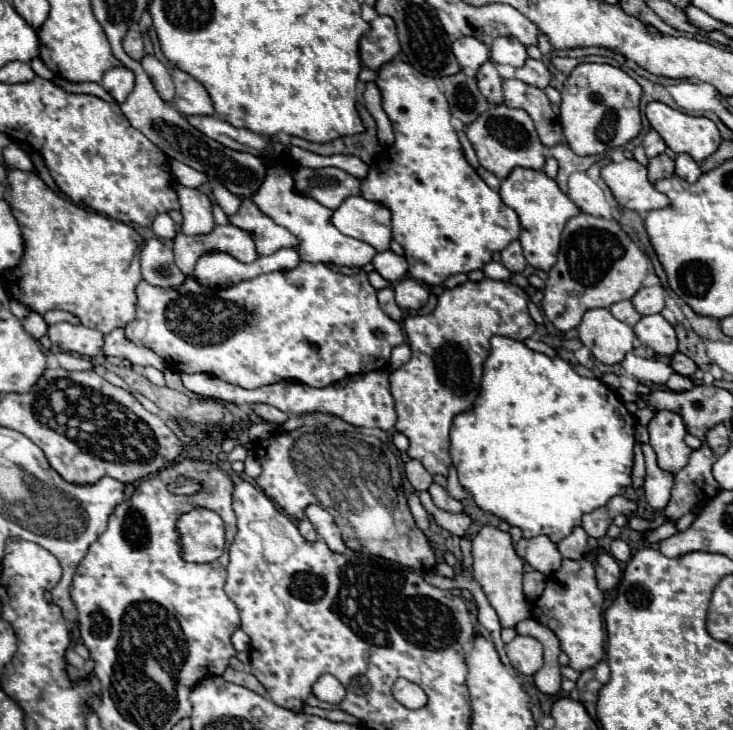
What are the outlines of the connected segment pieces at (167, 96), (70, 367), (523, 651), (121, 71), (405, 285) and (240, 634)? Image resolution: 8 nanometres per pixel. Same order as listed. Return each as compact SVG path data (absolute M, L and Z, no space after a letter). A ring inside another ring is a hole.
M145 55L141 59L141 65L143 65L145 73L151 77L151 81L153 81L155 89L159 91L159 95L165 101L171 101L173 95L175 95L175 87L173 87L173 81L171 81L171 71L155 55Z
M57 353L57 359L61 363L63 369L67 371L87 371L87 369L95 369L95 363L91 359L85 359L85 357L77 357L77 355L71 355L71 353Z
M517 635L505 645L513 669L521 675L533 675L543 665L543 645L529 635Z
M123 65L113 67L103 75L101 85L117 99L117 103L123 103L135 87L135 73Z
M403 277L401 281L395 283L395 299L401 309L419 309L427 303L429 299L429 289L415 281L413 277Z
M237 629L231 635L231 641L233 641L235 651L249 651L249 637L247 637L247 633L243 629Z

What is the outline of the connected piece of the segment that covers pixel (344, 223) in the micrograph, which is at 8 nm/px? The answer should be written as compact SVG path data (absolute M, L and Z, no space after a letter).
M347 197L339 209L333 211L331 223L349 237L365 239L365 243L373 245L377 251L389 249L391 241L391 219L389 211L377 203L371 203L357 197Z

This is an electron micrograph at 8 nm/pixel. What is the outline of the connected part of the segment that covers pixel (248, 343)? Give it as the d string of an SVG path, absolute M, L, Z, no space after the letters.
M307 261L299 263L299 267L295 267L291 271L259 275L259 277L253 277L247 281L239 281L237 285L231 285L231 287L205 287L195 277L187 277L185 283L175 289L159 289L155 285L149 285L147 281L141 281L137 285L135 293L137 293L137 317L135 317L135 321L131 321L125 327L125 337L131 343L135 343L135 345L141 343L143 347L149 347L151 351L155 351L157 355L161 355L165 359L169 369L173 369L177 373L207 373L207 375L215 375L227 383L239 385L245 389L257 389L257 387L263 387L269 383L277 383L281 379L293 379L293 381L305 383L309 387L327 387L335 381L341 381L347 375L385 369L387 361L391 357L391 349L405 341L401 325L397 321L391 321L391 317L387 317L387 313L383 313L383 309L379 309L377 291L371 287L367 273L347 277L347 275L339 275L339 273L331 271L325 265L307 265Z

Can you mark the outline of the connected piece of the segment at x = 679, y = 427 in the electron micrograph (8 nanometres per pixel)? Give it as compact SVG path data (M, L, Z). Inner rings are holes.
M657 411L649 423L649 437L651 447L657 453L657 461L661 469L677 473L681 467L687 465L691 455L691 447L685 445L685 425L681 417L673 411Z

